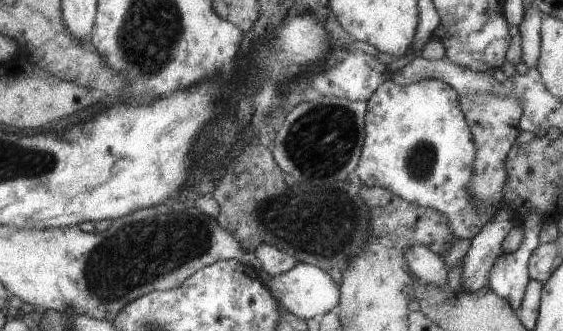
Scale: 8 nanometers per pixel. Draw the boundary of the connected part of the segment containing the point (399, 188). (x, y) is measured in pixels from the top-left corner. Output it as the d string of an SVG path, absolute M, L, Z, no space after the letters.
M388 78L365 101L365 136L353 173L362 184L379 187L400 196L408 203L434 208L447 217L453 237L474 238L489 221L497 207L473 204L469 183L474 171L476 147L472 131L461 111L460 96L454 88L440 80L422 78L417 82L400 85Z

